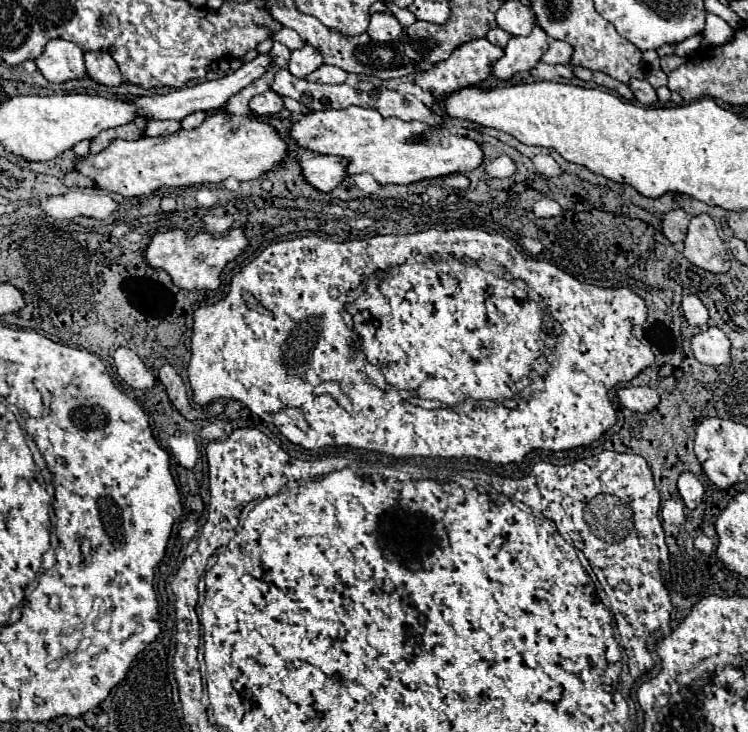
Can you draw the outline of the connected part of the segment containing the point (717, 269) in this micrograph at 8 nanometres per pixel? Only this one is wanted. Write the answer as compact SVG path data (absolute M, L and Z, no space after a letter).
M699 214L689 222L689 230L687 230L687 238L685 238L685 248L683 248L683 256L711 272L711 274L725 274L731 266L725 242L719 238L715 222L711 220L711 216L707 214Z

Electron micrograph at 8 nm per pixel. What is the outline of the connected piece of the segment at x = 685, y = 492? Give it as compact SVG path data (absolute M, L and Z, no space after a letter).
M683 472L683 474L679 476L677 488L679 488L681 500L685 502L685 506L687 506L689 510L693 510L693 508L703 500L705 488L703 488L703 484L701 484L691 472Z

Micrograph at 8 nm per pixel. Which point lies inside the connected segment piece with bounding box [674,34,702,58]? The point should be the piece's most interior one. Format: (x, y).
(684, 49)

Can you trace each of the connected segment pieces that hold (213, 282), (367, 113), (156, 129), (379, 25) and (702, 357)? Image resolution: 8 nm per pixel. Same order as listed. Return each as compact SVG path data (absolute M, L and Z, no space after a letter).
M233 228L221 238L215 238L209 232L199 232L193 238L185 238L181 230L169 230L163 234L155 234L151 238L145 250L145 262L153 268L165 270L179 288L217 290L221 284L219 280L221 270L227 266L227 262L235 260L245 248L247 248L247 242L241 228Z
M359 106L309 112L299 120L291 120L289 136L305 150L347 158L349 176L367 172L379 184L413 184L427 178L469 172L483 162L483 152L477 142L465 136L453 136L445 126L383 118L379 112Z
M149 120L143 136L169 136L179 128L181 124L177 120Z
M373 14L367 34L375 40L375 42L391 42L397 40L403 32L403 26L397 22L395 16L389 14Z
M709 326L707 330L701 330L697 336L693 336L691 348L701 364L727 366L731 360L731 342L717 326Z

